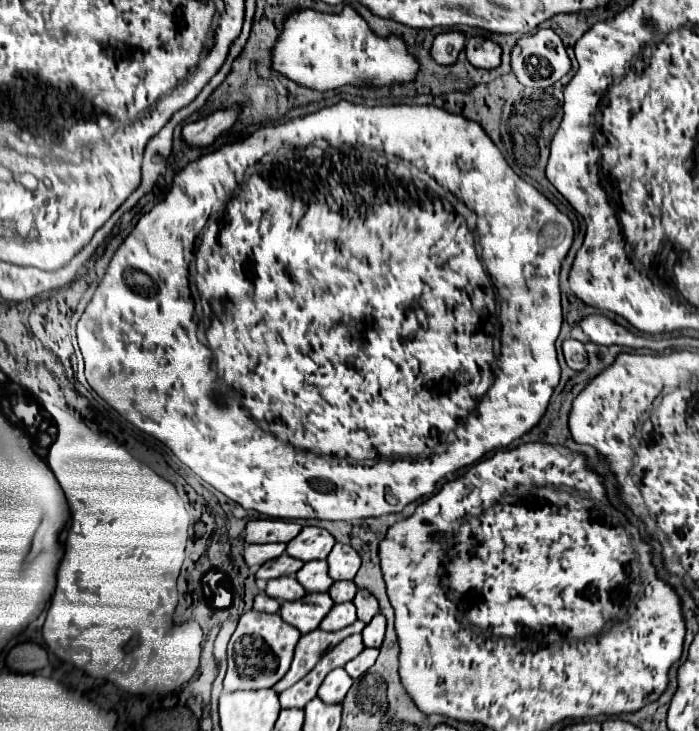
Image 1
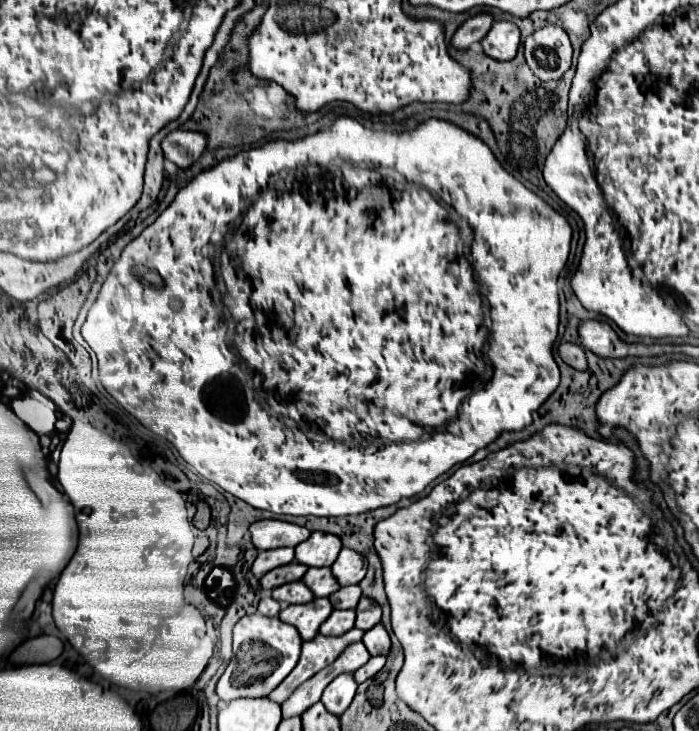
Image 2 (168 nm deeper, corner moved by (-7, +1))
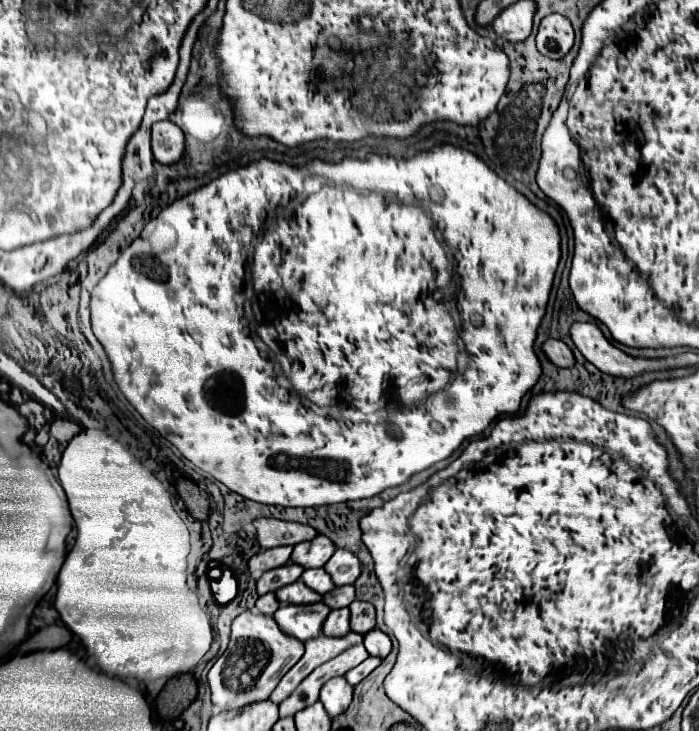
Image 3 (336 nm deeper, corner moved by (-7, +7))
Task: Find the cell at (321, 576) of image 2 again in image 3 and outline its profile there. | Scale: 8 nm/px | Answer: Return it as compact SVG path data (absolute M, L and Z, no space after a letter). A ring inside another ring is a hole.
M318 567L318 569L306 569L300 579L302 579L310 589L314 589L314 591L320 593L320 595L326 595L330 589L336 587L334 581L332 581L332 577L330 577L322 567Z

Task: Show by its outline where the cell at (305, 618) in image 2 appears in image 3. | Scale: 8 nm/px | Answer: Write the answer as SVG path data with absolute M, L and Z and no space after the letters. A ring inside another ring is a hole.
M310 603L310 605L284 605L274 613L280 629L300 641L308 641L320 635L322 623L328 617L330 609L326 603Z

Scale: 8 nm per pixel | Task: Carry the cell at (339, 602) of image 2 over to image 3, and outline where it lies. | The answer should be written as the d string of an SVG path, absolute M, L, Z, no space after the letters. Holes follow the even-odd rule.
M344 585L344 587L336 587L336 589L332 589L330 593L326 593L322 601L324 601L330 609L342 609L342 607L348 607L354 599L356 599L356 589L354 589L354 585Z

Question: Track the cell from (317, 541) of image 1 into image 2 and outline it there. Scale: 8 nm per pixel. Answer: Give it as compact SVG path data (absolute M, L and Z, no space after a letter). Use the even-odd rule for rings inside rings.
M314 531L306 543L296 547L296 561L306 567L330 567L336 561L340 549L342 543L336 535Z

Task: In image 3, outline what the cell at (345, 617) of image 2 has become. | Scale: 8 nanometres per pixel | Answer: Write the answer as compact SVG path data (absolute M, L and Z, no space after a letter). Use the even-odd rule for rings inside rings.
M348 607L346 609L334 609L322 625L322 633L328 635L328 637L342 637L348 631L350 631L350 611L348 611Z

